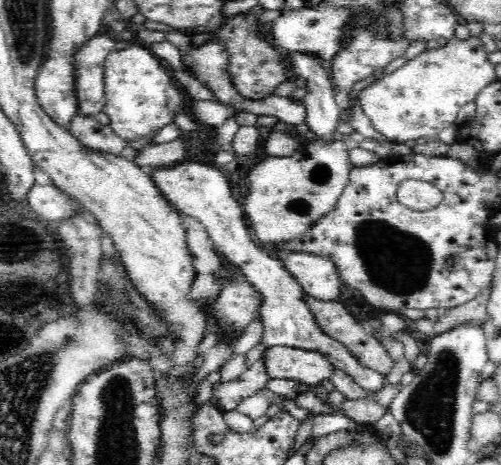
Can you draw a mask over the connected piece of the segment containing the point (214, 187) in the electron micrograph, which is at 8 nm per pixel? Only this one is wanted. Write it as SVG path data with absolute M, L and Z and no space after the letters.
M188 159L186 163L178 163L172 167L158 167L155 168L153 177L154 184L158 186L164 197L170 202L170 208L174 208L176 212L186 214L198 219L204 225L212 238L214 250L218 252L226 264L234 263L240 267L243 275L251 286L261 293L262 303L259 307L259 315L263 322L263 335L260 343L265 345L265 349L272 346L288 346L297 347L300 349L316 350L324 354L328 361L334 365L334 368L344 370L346 374L350 375L364 390L368 392L380 392L385 387L385 376L360 363L360 360L346 348L346 346L337 339L326 335L315 320L315 315L307 301L303 298L303 289L300 282L286 269L286 266L278 258L273 258L266 252L260 250L256 243L250 238L251 230L246 220L243 206L232 195L232 189L228 184L225 175L220 172L216 165L202 164Z

